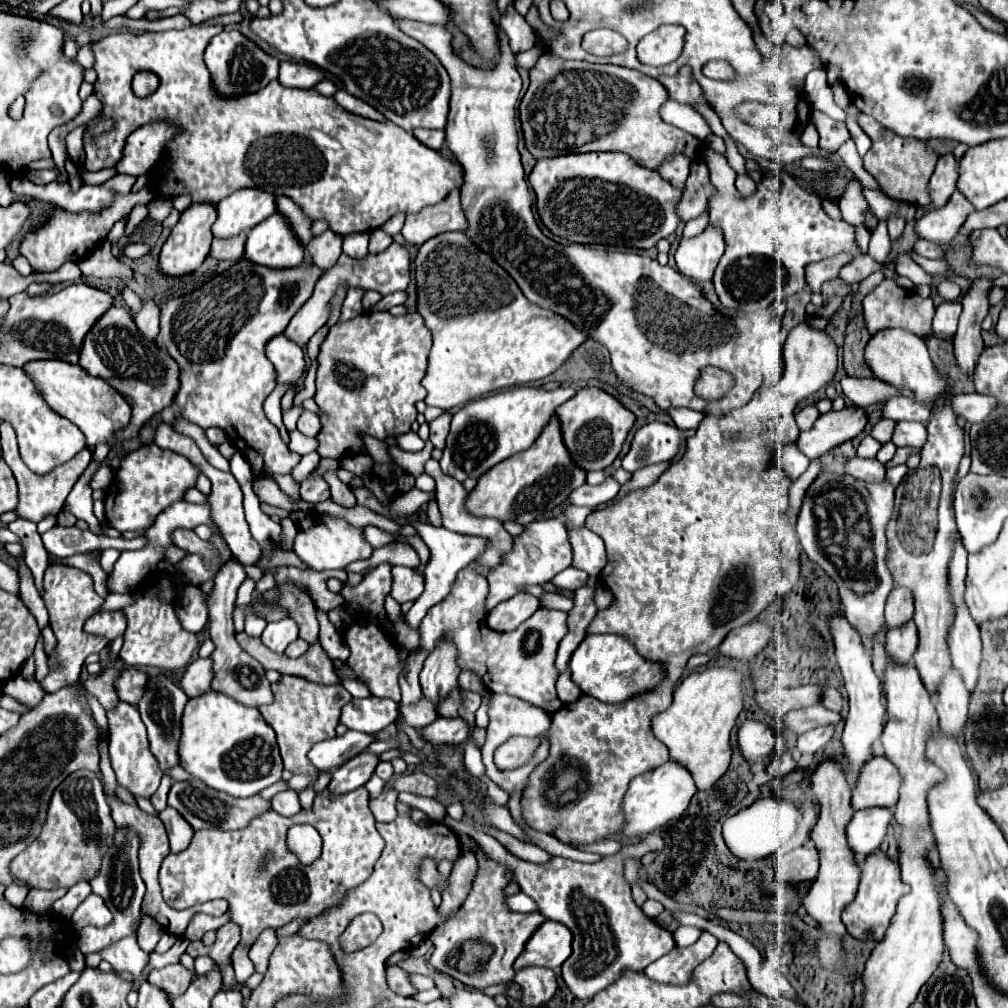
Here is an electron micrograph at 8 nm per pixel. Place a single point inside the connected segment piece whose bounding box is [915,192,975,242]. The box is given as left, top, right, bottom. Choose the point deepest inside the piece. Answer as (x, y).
(941, 225)

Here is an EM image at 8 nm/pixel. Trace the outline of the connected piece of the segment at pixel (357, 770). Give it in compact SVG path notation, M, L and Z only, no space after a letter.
M371 752L357 754L355 758L345 762L341 768L337 768L331 774L331 784L327 786L327 790L331 794L345 794L359 786L365 786L365 782L371 778L371 774L377 768L377 762L379 762L377 754Z

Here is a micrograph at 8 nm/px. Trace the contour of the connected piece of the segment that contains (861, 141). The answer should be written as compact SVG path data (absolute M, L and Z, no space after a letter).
M851 104L849 106L849 110L847 110L847 128L849 128L849 132L851 132L851 138L853 138L853 142L857 144L857 150L859 150L859 156L863 158L865 154L867 154L867 150L871 148L871 138L859 128L859 124L855 122L855 116L859 114L859 110L855 110L855 106Z

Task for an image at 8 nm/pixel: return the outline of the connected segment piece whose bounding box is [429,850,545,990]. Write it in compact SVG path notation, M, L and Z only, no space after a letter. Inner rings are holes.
M481 850L477 852L477 860L479 860L479 872L477 872L477 880L473 884L473 890L471 890L469 898L465 900L465 904L459 908L459 912L453 918L449 918L441 926L437 926L429 936L433 946L435 946L429 962L435 966L435 970L439 970L443 974L449 974L449 976L457 978L459 982L479 990L479 988L493 986L493 984L511 982L511 978L515 974L513 962L519 958L519 954L523 952L527 940L545 922L545 918L541 914L537 914L537 912L519 914L519 912L507 910L505 896L503 896L503 886L505 886L505 878L509 878L509 872L503 866L489 860ZM465 940L479 940L481 944L493 946L493 954L491 954L489 962L483 962L481 970L461 972L457 968L449 966L449 958L455 956L461 950Z

